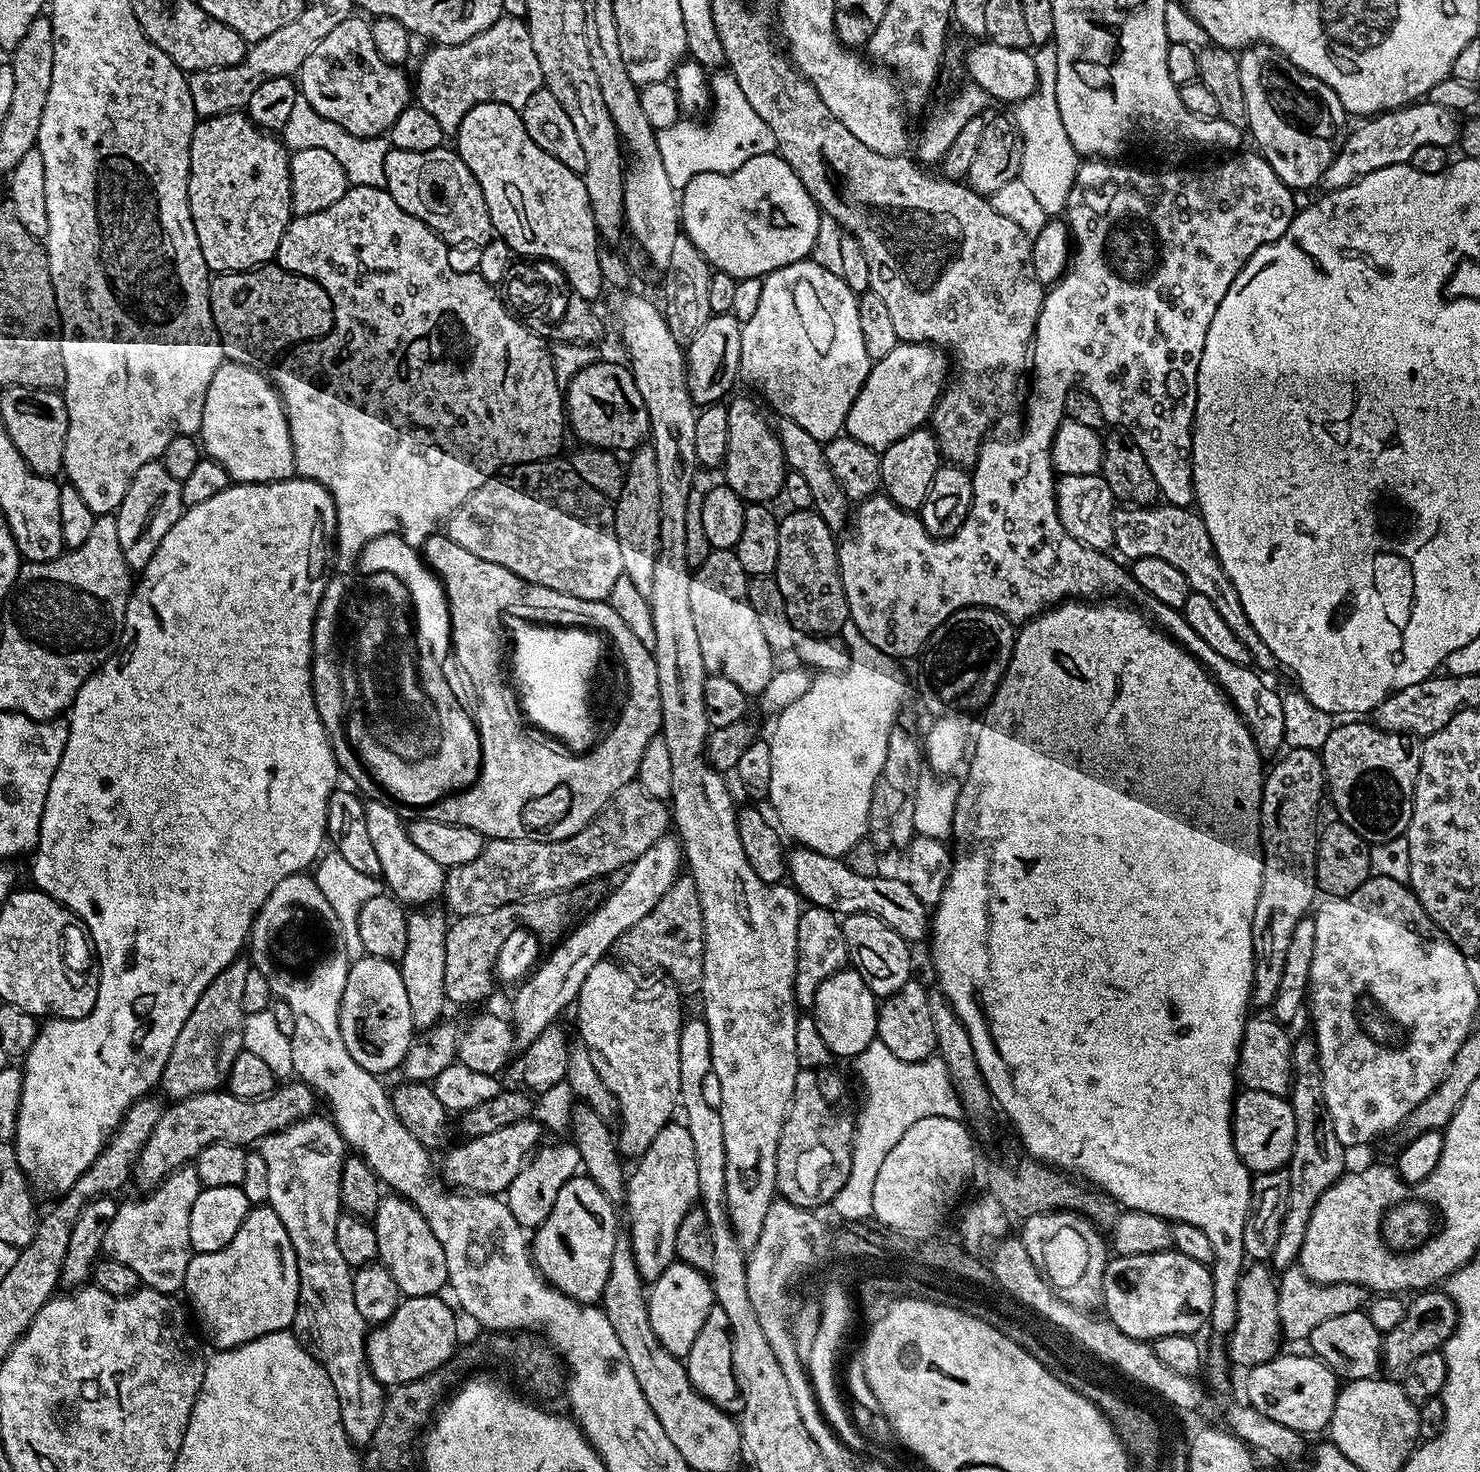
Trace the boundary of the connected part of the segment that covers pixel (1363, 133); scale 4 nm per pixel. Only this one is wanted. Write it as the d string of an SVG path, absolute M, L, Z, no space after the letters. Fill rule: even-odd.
M1413 102L1403 108L1393 108L1390 112L1365 119L1361 124L1364 124L1361 128L1356 128L1353 132L1351 129L1345 135L1344 143L1336 151L1336 157L1326 170L1322 184L1328 192L1350 186L1374 170L1409 163L1418 146L1442 146L1451 149L1457 143L1462 127L1457 113L1427 102Z

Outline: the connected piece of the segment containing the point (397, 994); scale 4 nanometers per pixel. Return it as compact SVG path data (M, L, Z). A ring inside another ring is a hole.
M365 954L360 960L349 963L346 990L340 1003L340 1029L350 1058L354 1058L362 1070L383 1074L395 1068L397 1071L403 1065L414 1039L414 1029L406 985L393 961Z

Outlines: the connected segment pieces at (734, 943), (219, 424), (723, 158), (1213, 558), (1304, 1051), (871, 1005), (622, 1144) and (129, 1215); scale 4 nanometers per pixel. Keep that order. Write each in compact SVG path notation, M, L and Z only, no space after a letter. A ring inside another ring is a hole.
M616 292L612 296L612 316L620 327L624 348L628 351L627 367L642 394L648 415L650 443L654 458L658 458L658 554L654 562L654 582L648 593L648 604L654 614L654 634L658 642L654 649L658 666L658 694L662 698L660 735L666 742L674 770L674 786L670 797L670 820L682 841L682 856L686 868L698 886L704 919L704 977L699 999L704 999L702 1019L710 1030L710 1058L714 1084L720 1087L718 1107L722 1118L722 1138L726 1138L726 1202L728 1220L736 1237L750 1250L762 1234L766 1210L777 1199L776 1155L778 1138L782 1134L788 1107L792 1104L794 1082L801 1072L794 1054L794 1030L798 1019L798 1005L794 994L796 969L796 939L798 918L802 911L802 897L787 883L767 884L750 870L742 838L738 838L736 813L738 804L732 801L725 777L708 762L708 719L702 690L709 672L702 662L702 649L690 614L690 578L693 565L686 558L686 506L690 490L697 487L696 472L700 468L694 450L694 426L698 415L688 389L688 365L681 341L670 334L663 311L636 292Z
M233 360L227 361L218 366L214 378L210 378L210 390L206 390L206 406L202 406L202 426L198 433L199 443L206 453L207 459L217 460L223 466L228 475L229 481L238 484L273 484L279 480L291 480L296 476L296 467L294 466L294 450L290 442L290 430L288 429L288 419L284 413L284 404L280 400L280 395L276 393L276 385L272 383L267 375L260 373L259 367L250 364L239 364Z
M715 71L709 79L709 93L713 112L707 126L693 124L690 118L681 118L674 126L656 131L658 150L661 151L670 186L674 186L677 192L683 191L690 178L699 173L730 173L750 158L771 155L777 149L773 130L746 99L732 72Z
M1157 502L1151 506L1117 507L1114 514L1114 548L1128 562L1138 558L1166 558L1170 566L1178 566L1178 570L1186 574L1186 582L1190 582L1193 592L1206 594L1206 598L1214 602L1226 626L1230 626L1242 646L1250 650L1252 664L1264 674L1277 671L1278 665L1270 646L1262 642L1250 618L1246 618L1244 600L1238 598L1238 590L1234 590L1230 578L1222 570L1220 559L1214 550L1214 542L1210 538L1210 530L1206 530L1206 522L1200 517L1199 511L1167 502Z
M1311 1034L1300 1037L1297 1035L1292 1041L1290 1103L1294 1110L1296 1141L1292 1159L1286 1165L1290 1178L1290 1198L1286 1206L1286 1218L1282 1222L1282 1234L1278 1237L1278 1246L1274 1249L1270 1261L1271 1267L1276 1270L1291 1268L1297 1263L1302 1242L1306 1238L1306 1226L1310 1222L1310 1214L1314 1214L1318 1198L1322 1198L1322 1194L1326 1194L1326 1190L1334 1186L1334 1182L1338 1182L1346 1171L1344 1165L1346 1149L1342 1142L1338 1142L1338 1134L1334 1134L1334 1122L1330 1118L1322 1086L1318 1046L1315 1036Z
M855 970L838 971L818 986L814 1005L816 1025L818 1034L822 1034L833 1057L854 1058L862 1050L866 1050L868 1043L876 1039L877 1011L878 997Z
M605 958L586 974L582 990L574 1005L576 1024L580 1027L579 1039L586 1042L590 1059L598 1075L610 1093L618 1100L620 1107L618 1123L618 1149L621 1157L638 1158L658 1135L658 1130L673 1119L672 1111L677 1111L680 1098L680 1075L678 1074L678 1038L680 1037L680 999L682 993L671 980L659 978L653 984L639 984L623 963Z
M185 1166L164 1177L161 1184L141 1195L141 1200L121 1203L110 1230L106 1230L104 1252L130 1266L141 1285L159 1292L179 1293L184 1287L186 1266L190 1266L194 1255L190 1246L190 1206L194 1206L201 1187L195 1167Z

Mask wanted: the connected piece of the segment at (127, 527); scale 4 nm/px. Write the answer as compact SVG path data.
M151 460L130 482L130 490L126 490L126 498L122 498L120 507L114 515L118 526L118 546L122 546L122 558L126 558L129 568L143 570L150 558L154 558L154 550L170 534L170 526L178 522L185 511L182 502L180 481L170 478L166 466L160 460Z

